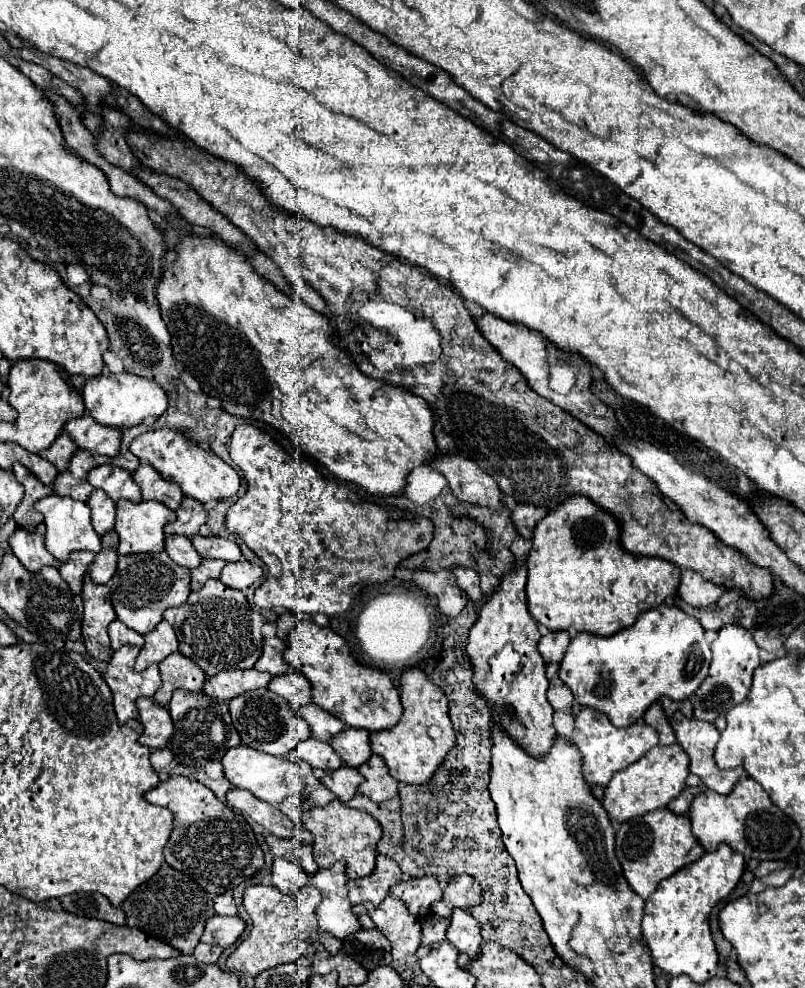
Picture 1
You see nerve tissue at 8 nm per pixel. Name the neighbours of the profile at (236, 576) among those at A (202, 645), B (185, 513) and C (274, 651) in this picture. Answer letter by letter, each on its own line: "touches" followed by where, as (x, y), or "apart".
A: touches (230, 587)
B: apart
C: apart

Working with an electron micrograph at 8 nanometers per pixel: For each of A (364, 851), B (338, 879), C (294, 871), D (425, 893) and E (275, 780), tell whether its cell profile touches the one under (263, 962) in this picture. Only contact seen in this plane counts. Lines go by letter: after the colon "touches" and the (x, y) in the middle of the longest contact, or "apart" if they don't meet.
A: apart
B: touches (316, 908)
C: touches (278, 889)
D: apart
E: apart

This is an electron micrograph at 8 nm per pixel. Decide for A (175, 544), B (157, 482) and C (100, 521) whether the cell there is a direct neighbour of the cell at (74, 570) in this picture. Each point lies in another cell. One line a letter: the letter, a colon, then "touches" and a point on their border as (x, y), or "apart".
A: apart
B: apart
C: apart

